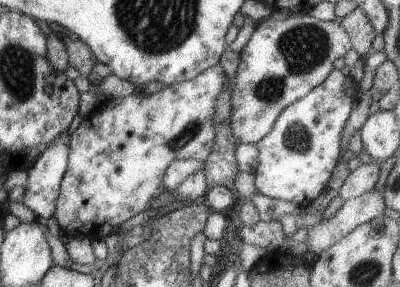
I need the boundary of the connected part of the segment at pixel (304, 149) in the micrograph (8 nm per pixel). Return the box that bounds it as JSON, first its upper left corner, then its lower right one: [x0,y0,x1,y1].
[254,68,360,207]

